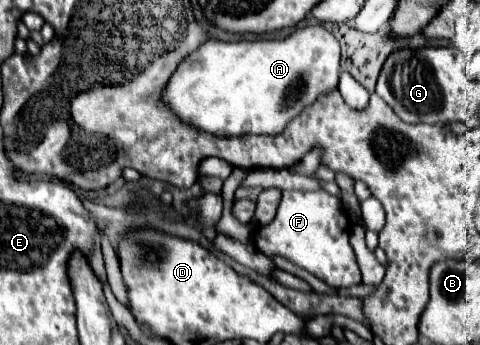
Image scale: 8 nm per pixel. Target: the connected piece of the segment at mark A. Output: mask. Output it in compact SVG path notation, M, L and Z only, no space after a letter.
M304 26L282 40L256 42L218 42L202 44L190 58L186 58L164 90L166 104L188 124L212 132L216 136L242 134L280 134L284 124L298 116L318 94L336 88L340 76L340 44L332 32L318 26Z

